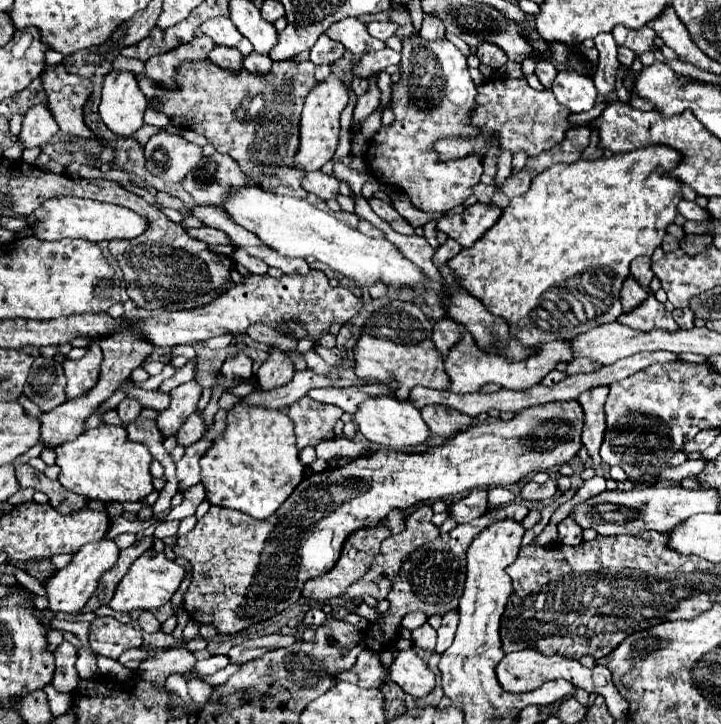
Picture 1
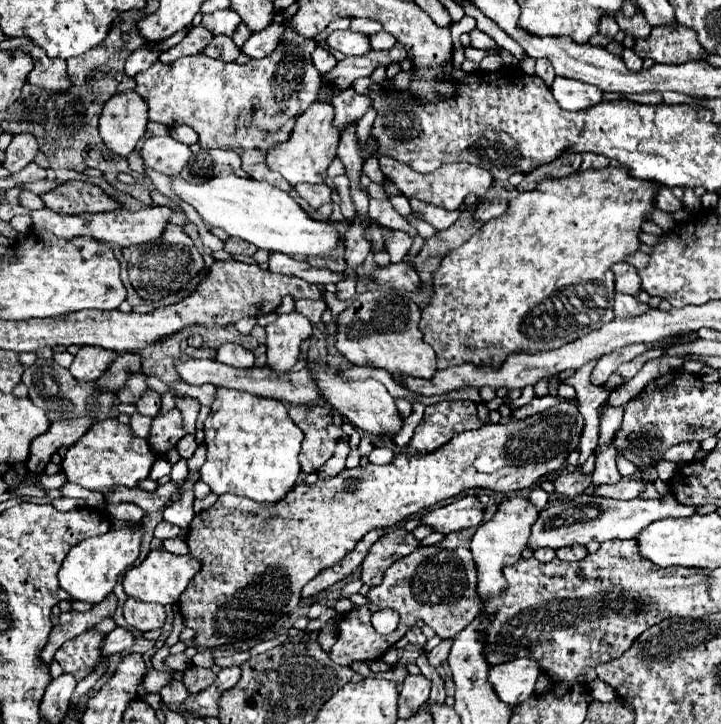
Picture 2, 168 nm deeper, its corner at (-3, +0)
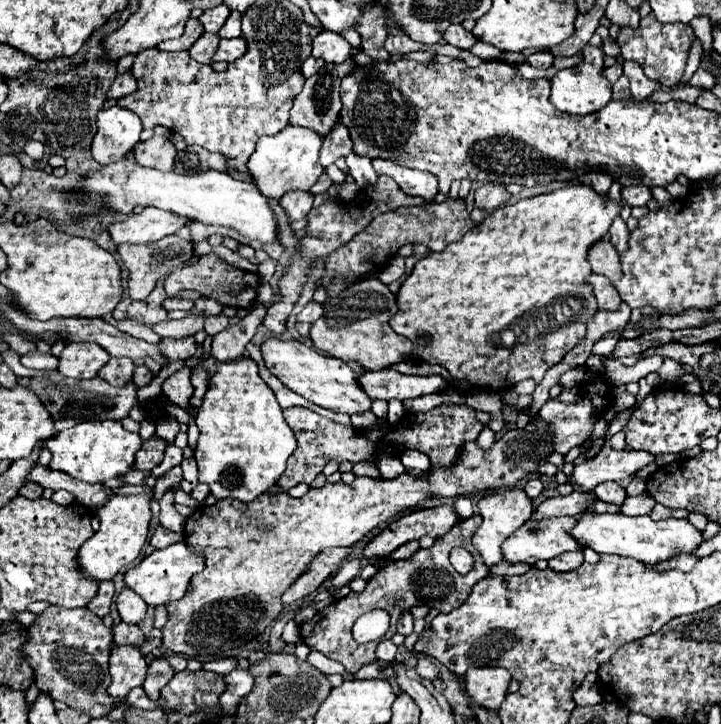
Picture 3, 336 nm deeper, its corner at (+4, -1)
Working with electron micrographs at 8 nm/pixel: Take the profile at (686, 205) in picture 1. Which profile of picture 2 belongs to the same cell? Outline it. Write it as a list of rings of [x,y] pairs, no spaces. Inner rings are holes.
[[[662,187],[656,197],[656,207],[662,211],[668,211],[668,213],[676,213],[676,211],[684,209],[684,203],[680,199],[676,199],[668,187]]]

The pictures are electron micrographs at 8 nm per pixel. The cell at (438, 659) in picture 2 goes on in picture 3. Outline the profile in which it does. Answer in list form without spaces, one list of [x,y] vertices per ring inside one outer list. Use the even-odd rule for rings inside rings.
[[[421,656],[419,662],[417,662],[417,666],[415,666],[415,670],[417,670],[419,676],[425,678],[425,680],[435,680],[435,678],[439,676],[439,670],[437,670],[435,662],[433,662],[429,656]]]

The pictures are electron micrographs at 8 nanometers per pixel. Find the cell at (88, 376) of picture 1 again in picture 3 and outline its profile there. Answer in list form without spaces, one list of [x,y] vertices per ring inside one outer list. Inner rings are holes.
[[[71,342],[59,354],[59,372],[69,378],[95,378],[109,354],[95,342]]]

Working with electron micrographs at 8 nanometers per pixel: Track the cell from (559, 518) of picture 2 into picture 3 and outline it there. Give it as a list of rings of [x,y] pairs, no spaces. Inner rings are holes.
[[[577,516],[549,518],[541,522],[525,522],[507,542],[503,542],[503,560],[509,564],[529,564],[535,566],[539,560],[551,560],[567,550],[581,550],[581,546],[571,538],[571,530]]]

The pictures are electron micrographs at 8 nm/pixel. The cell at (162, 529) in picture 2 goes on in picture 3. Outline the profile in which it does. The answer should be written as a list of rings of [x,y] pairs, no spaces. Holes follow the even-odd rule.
[[[159,526],[159,528],[155,530],[153,538],[151,538],[151,544],[153,544],[153,548],[167,548],[169,544],[175,544],[175,542],[179,542],[179,540],[183,540],[181,534],[175,534],[175,532]]]

